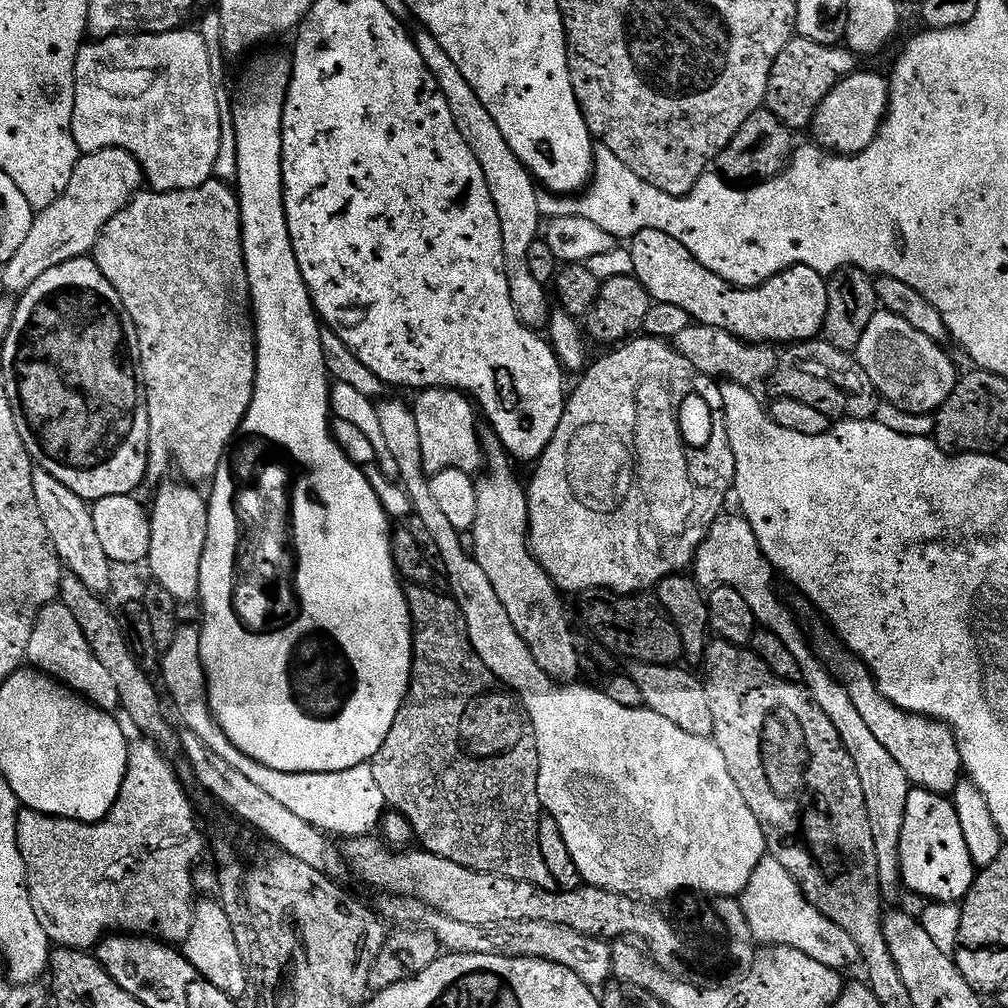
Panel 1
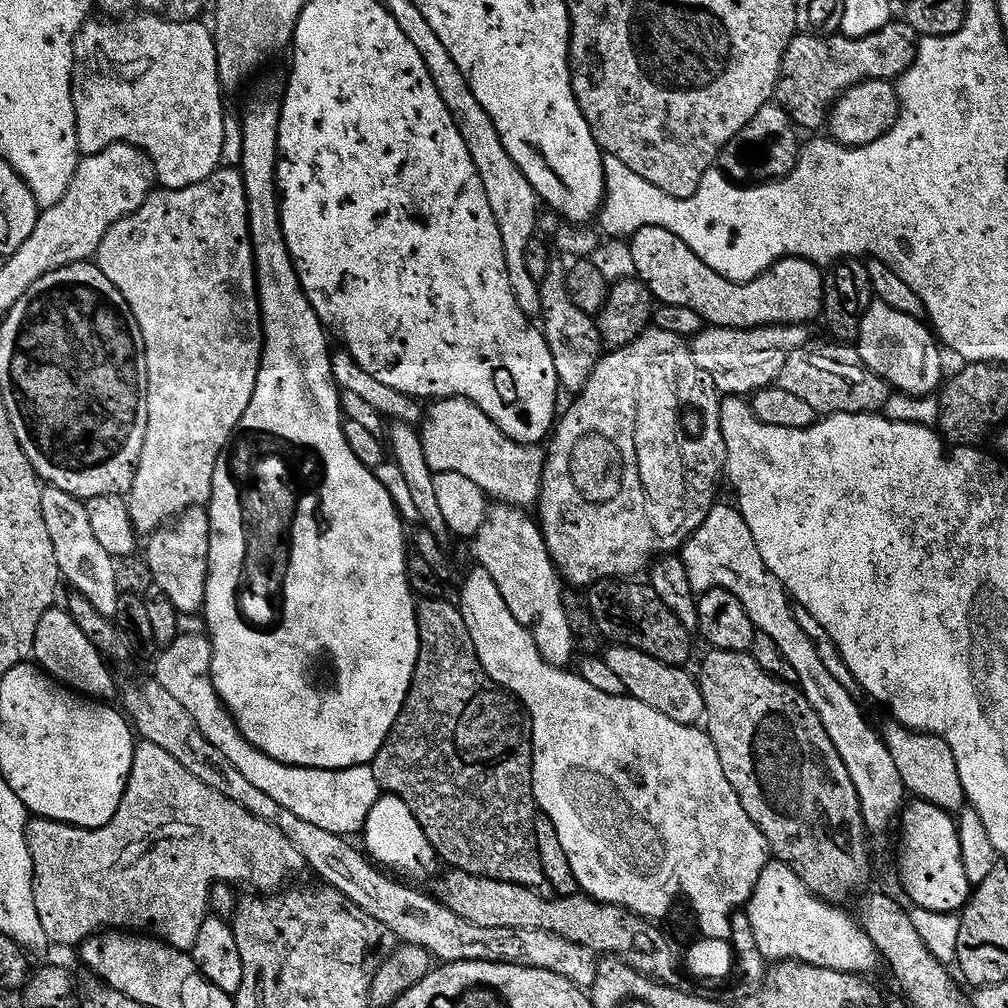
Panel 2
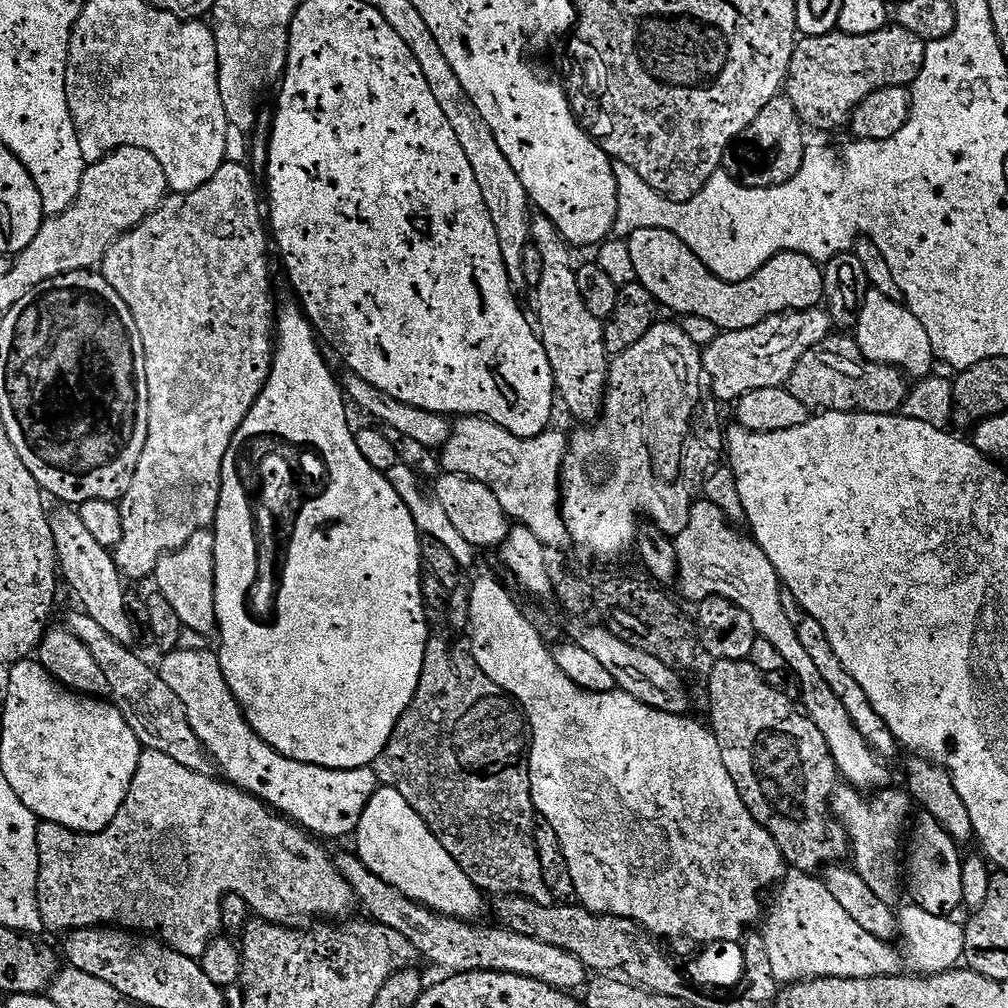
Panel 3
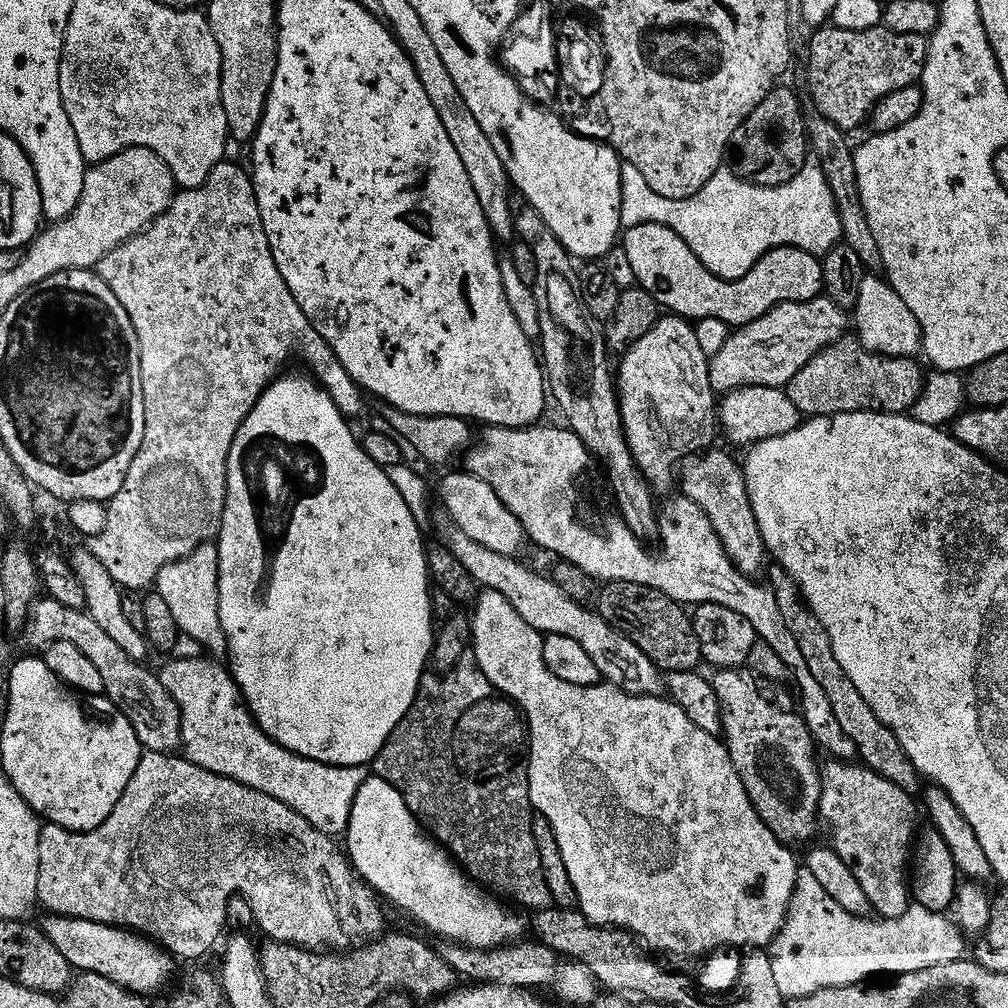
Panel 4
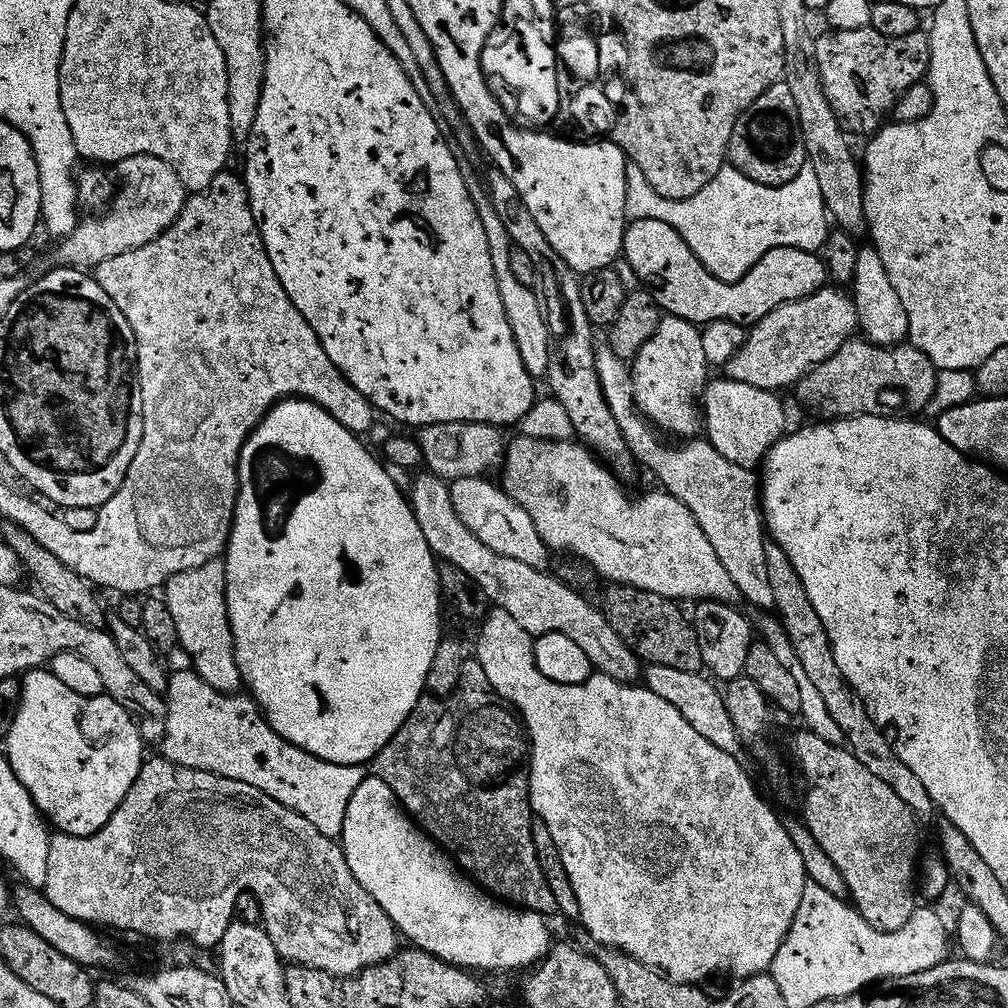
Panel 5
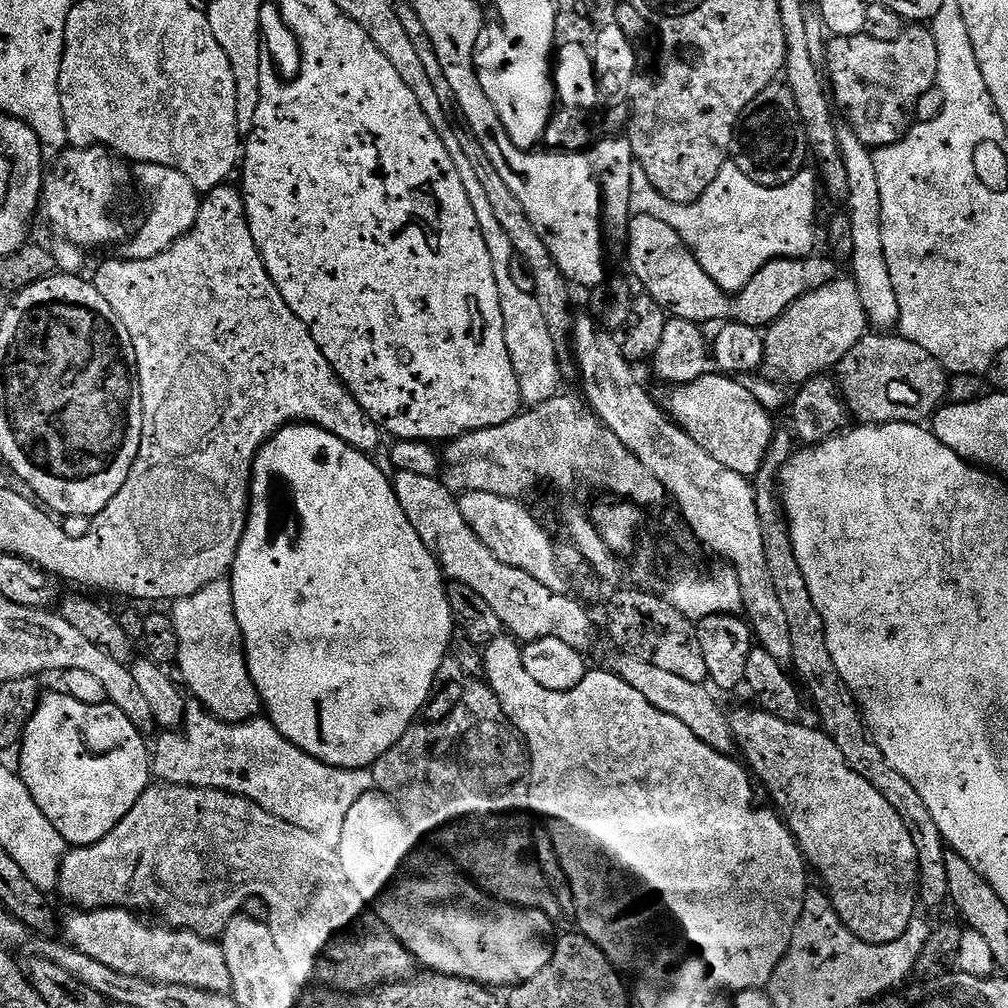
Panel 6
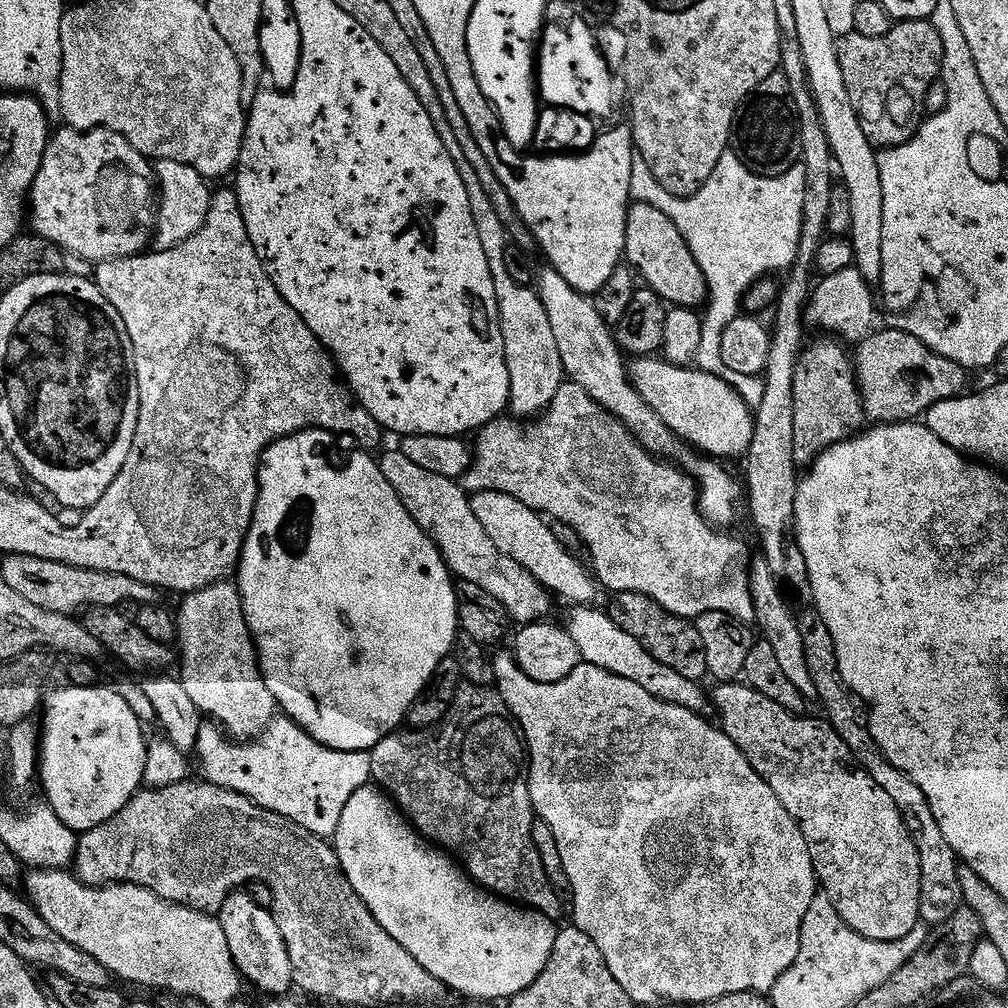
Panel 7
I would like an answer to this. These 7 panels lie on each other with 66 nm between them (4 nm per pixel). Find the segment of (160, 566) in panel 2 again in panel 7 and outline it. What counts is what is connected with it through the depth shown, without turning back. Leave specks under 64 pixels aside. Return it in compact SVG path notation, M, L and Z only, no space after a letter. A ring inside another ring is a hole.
M232 582L211 584L197 592L187 593L181 600L184 601L181 602L180 612L178 611L178 615L176 616L176 631L178 633L178 669L180 668L178 679L184 684L186 692L190 694L191 701L197 706L197 710L200 712L201 717L215 722L219 727L224 729L225 733L227 733L231 739L237 742L251 742L263 736L265 730L268 729L268 725L271 724L278 715L278 705L274 698L274 694L270 694L270 686L266 686L264 675L260 669L260 655L256 653L256 643L252 637L250 626L246 622L246 614L242 606L239 587Z

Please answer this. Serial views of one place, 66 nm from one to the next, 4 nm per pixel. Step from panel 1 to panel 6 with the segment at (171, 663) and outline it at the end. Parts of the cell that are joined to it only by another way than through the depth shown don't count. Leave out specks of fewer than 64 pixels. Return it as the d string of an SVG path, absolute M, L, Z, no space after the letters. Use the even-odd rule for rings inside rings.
M200 702L189 703L187 705L187 708L186 708L185 712L184 712L184 719L182 721L182 730L168 730L168 731L165 731L163 734L160 734L160 735L164 735L164 736L160 736L160 737L157 738L157 740L156 740L156 748L155 748L155 744L154 744L154 751L151 753L151 756L150 756L150 768L151 768L151 771L153 773L155 773L155 775L156 775L156 772L157 772L157 774L160 775L160 776L157 776L157 777L160 777L161 779L167 780L169 783L193 783L193 784L195 784L197 786L213 786L215 788L226 788L229 791L238 792L241 795L249 796L249 797L251 797L252 800L259 801L259 803L261 805L263 805L264 808L271 809L271 811L273 813L275 813L276 816L281 816L282 819L284 819L284 820L290 820L290 821L294 822L295 824L298 824L298 825L302 826L306 830L310 830L314 834L318 834L322 838L326 838L327 840L331 840L333 842L340 841L340 839L342 838L342 826L346 822L346 814L350 814L350 806L354 806L354 802L358 802L358 798L362 798L362 794L364 792L373 791L374 785L372 783L371 771L369 771L368 768L354 768L354 769L351 769L351 768L341 768L341 767L339 767L337 765L334 765L334 764L327 764L325 760L320 760L320 759L317 758L317 756L312 756L311 753L304 752L303 749L301 749L300 747L297 746L297 744L291 744L290 741L288 741L288 739L285 738L284 735L282 735L277 730L275 724L272 723L271 719L268 719L268 718L263 718L263 719L264 720L248 720L248 721L245 722L245 724L231 724L231 722L228 721L228 720L231 720L231 719L221 718L219 715L217 715L217 713L215 711L211 711L207 707L205 707L204 704L202 704Z

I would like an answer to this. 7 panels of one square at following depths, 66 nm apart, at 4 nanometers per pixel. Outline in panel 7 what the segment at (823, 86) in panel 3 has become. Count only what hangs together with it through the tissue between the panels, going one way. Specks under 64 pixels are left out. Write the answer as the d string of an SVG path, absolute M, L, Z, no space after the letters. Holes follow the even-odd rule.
M931 19L897 23L886 38L862 38L862 34L852 32L839 37L836 45L842 78L846 78L846 90L850 93L850 102L854 102L854 110L858 110L858 122L862 122L866 138L870 138L878 150L897 148L913 140L926 119L930 86L935 80L941 79L944 67L942 38L938 38L938 30L932 25Z

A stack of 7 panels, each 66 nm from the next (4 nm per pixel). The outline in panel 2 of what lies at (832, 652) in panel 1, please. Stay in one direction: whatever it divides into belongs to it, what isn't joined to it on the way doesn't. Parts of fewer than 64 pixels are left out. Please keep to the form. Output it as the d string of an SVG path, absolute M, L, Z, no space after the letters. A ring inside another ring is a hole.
M888 722L882 728L882 735L885 746L890 750L890 758L894 758L894 766L898 766L898 774L902 774L905 793L946 812L959 814L965 811L966 797L962 778L958 774L958 762L954 762L954 754L943 736L914 732L895 722Z

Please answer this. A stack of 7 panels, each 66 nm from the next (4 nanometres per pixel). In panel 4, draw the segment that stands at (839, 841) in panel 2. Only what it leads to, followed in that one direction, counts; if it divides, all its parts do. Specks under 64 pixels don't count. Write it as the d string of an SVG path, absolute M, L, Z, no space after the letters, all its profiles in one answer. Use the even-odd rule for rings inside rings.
M721 668L715 675L710 681L721 706L722 740L754 810L783 844L797 846L814 839L820 814L822 764L816 761L818 745L803 715L783 712L760 696L757 677L744 668Z

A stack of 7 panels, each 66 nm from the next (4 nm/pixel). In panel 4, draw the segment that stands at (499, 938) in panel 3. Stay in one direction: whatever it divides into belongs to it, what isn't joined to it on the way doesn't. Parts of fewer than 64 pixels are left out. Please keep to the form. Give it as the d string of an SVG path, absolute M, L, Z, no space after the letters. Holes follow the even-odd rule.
M455 942L449 943L442 955L447 964L456 971L457 977L476 984L497 984L511 988L540 990L543 984L555 985L558 971L558 957L548 947L539 942L521 943L519 946L505 946L499 950L469 948Z

